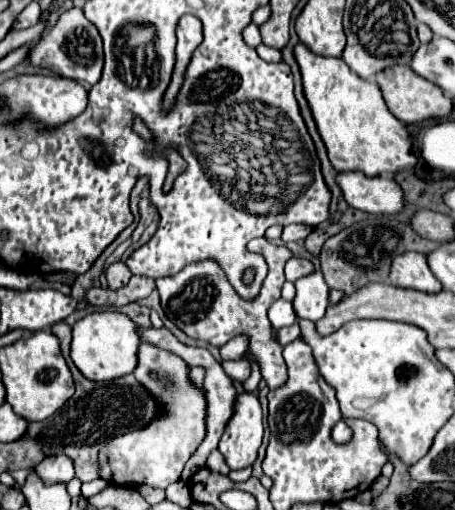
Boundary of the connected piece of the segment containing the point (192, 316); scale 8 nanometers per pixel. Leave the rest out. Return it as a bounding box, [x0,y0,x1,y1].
[157,237,291,389]

